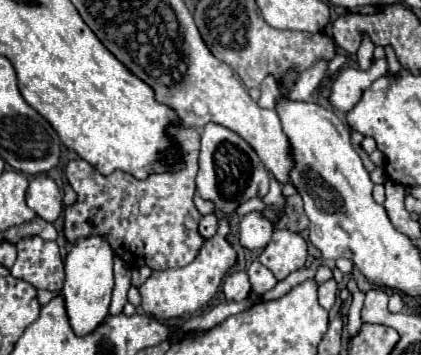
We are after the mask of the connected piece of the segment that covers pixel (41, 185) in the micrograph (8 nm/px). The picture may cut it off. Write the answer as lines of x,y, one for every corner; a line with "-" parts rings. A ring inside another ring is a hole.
36,176
30,180
26,192
26,204
46,222
56,222
62,214
62,192
50,176

